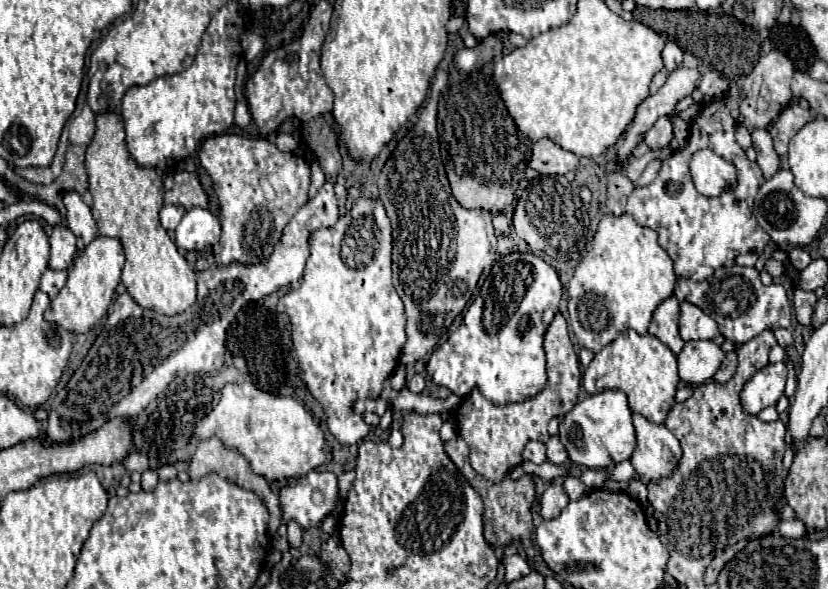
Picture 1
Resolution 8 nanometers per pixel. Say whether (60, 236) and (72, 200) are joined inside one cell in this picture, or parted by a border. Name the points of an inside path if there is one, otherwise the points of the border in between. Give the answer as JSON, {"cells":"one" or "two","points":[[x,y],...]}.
{"cells":"two","points":[[66,225],[73,232],[73,235],[75,235],[75,237],[77,238],[76,244],[78,252]]}

